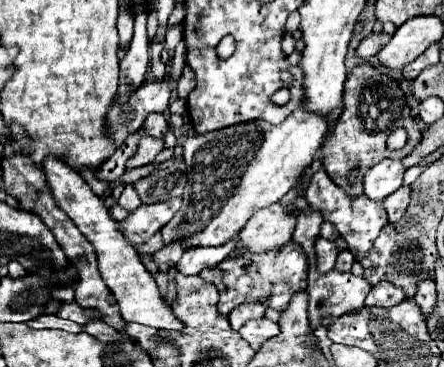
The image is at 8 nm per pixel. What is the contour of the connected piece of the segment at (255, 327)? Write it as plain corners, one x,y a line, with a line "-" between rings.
262,317
262,319
252,319
248,321
242,329
240,329
240,335
242,339
246,339
246,343
256,351
264,341
272,339
274,335
280,333
280,327
278,323

